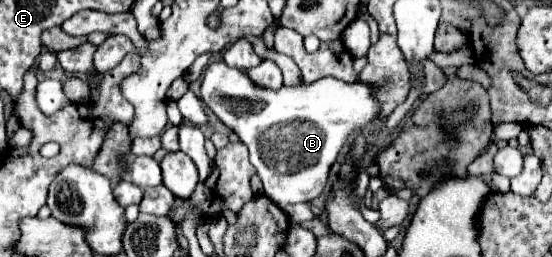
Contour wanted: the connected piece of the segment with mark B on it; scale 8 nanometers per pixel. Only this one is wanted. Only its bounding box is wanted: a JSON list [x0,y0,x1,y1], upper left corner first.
[201,60,381,208]

